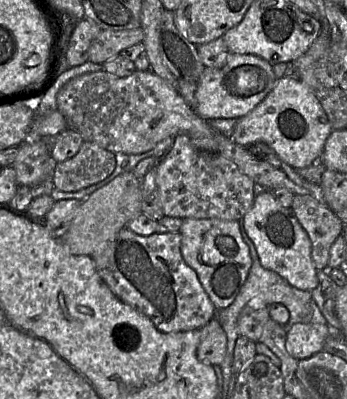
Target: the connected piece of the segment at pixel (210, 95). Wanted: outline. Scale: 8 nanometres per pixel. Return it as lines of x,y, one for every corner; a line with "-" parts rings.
227,52
202,72
195,92
195,113
204,120
241,118
264,100
276,81
273,65
268,61
252,54

